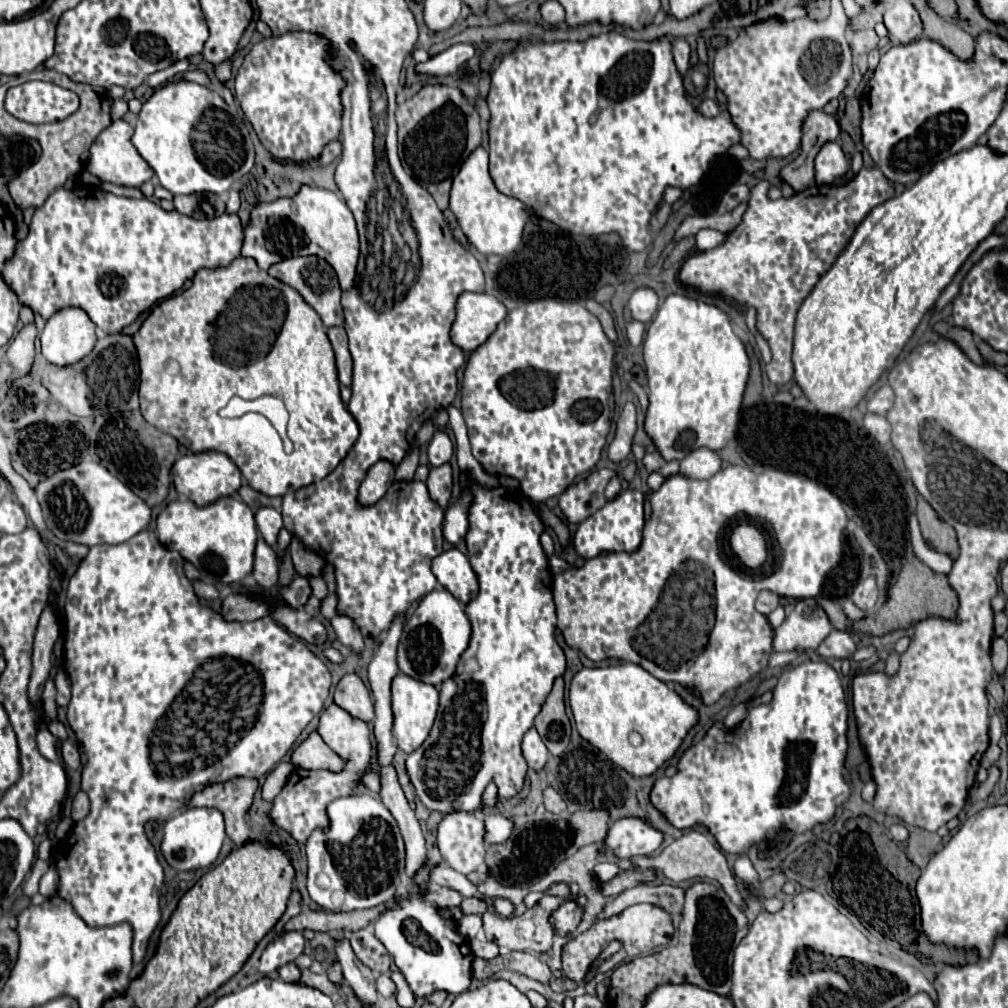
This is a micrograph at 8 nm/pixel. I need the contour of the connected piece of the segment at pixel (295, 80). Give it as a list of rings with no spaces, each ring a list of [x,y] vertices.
[[[287,32],[283,36],[263,38],[243,58],[243,64],[235,74],[235,98],[239,100],[243,114],[271,156],[291,158],[295,162],[317,158],[323,146],[339,138],[343,116],[341,90],[345,88],[345,80],[329,64],[329,58],[335,58],[331,42],[325,36],[311,32]]]

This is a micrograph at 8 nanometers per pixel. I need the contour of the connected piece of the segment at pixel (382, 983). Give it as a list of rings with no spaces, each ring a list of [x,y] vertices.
[[[389,974],[377,976],[377,992],[379,992],[381,996],[385,996],[385,998],[395,992],[395,984],[393,984],[393,980],[389,978]]]

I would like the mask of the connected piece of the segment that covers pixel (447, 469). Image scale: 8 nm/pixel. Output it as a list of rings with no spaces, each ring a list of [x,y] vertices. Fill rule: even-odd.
[[[443,464],[439,468],[431,468],[429,478],[427,478],[427,488],[431,498],[441,506],[447,508],[449,500],[451,500],[451,492],[453,492],[453,472],[451,472],[451,464]]]

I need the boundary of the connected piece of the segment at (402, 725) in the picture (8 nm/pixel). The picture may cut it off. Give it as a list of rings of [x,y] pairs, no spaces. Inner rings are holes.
[[[397,674],[391,686],[393,694],[393,734],[399,750],[405,754],[415,752],[429,736],[437,710],[439,710],[439,690],[435,686],[427,686],[425,682],[415,682],[415,678],[407,678],[405,674]]]

